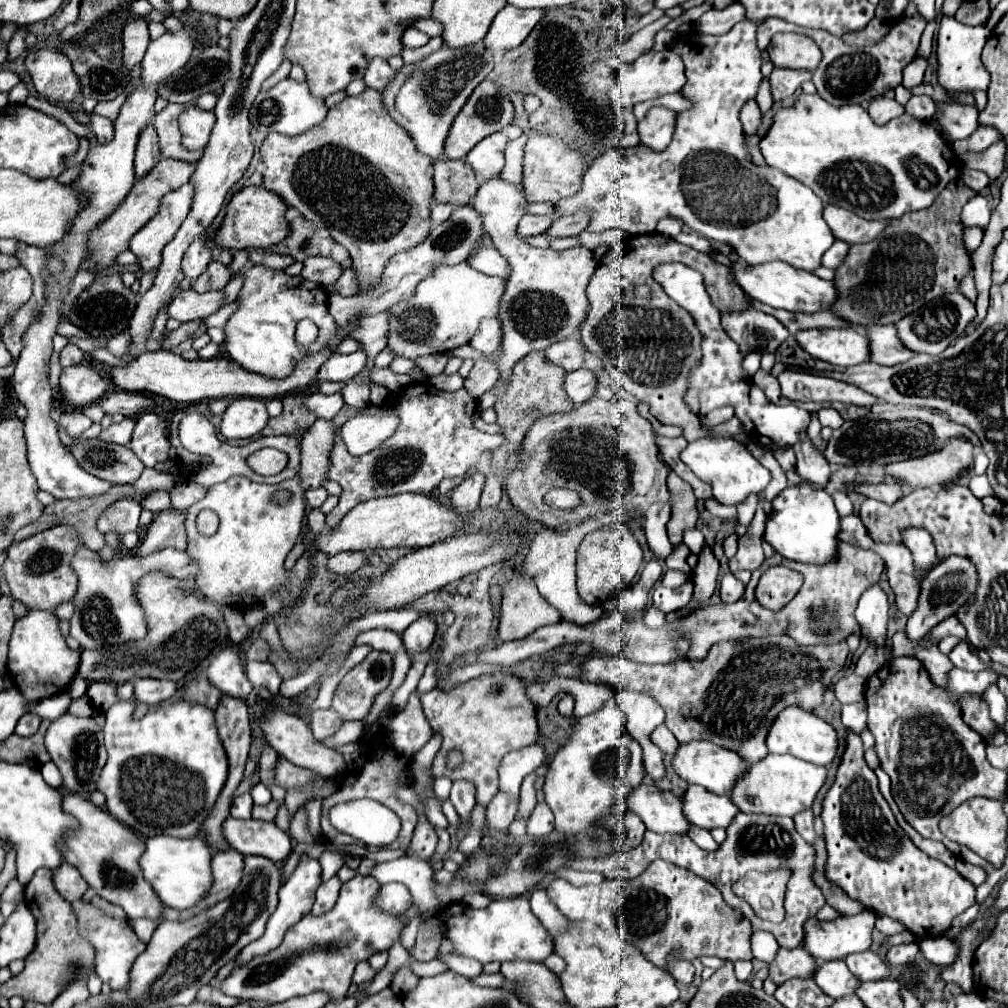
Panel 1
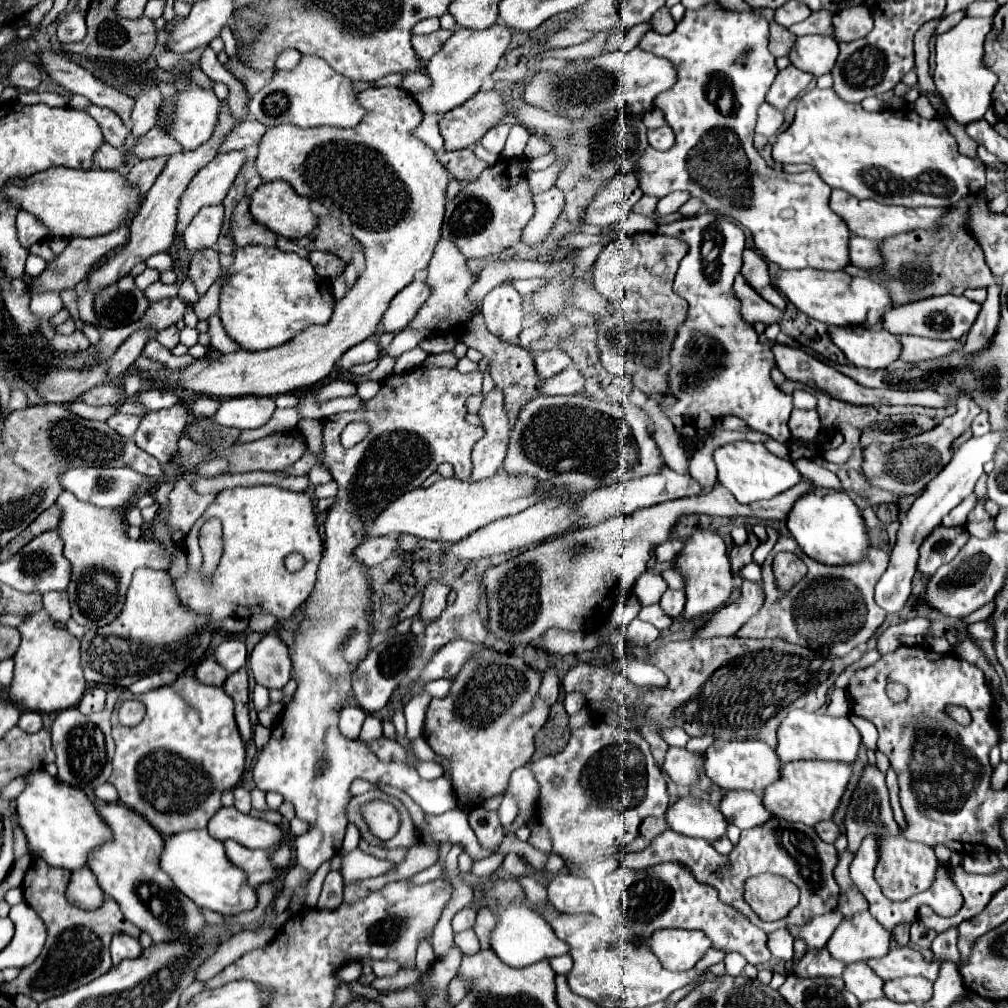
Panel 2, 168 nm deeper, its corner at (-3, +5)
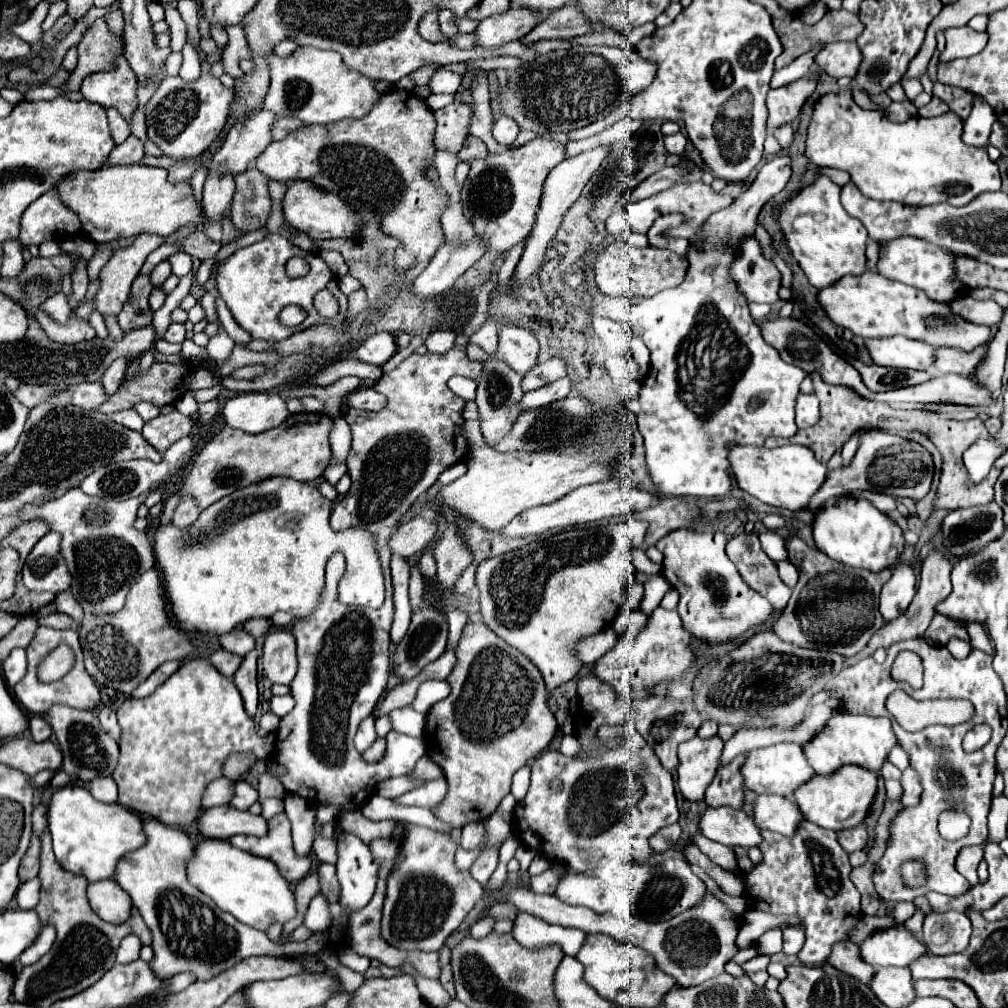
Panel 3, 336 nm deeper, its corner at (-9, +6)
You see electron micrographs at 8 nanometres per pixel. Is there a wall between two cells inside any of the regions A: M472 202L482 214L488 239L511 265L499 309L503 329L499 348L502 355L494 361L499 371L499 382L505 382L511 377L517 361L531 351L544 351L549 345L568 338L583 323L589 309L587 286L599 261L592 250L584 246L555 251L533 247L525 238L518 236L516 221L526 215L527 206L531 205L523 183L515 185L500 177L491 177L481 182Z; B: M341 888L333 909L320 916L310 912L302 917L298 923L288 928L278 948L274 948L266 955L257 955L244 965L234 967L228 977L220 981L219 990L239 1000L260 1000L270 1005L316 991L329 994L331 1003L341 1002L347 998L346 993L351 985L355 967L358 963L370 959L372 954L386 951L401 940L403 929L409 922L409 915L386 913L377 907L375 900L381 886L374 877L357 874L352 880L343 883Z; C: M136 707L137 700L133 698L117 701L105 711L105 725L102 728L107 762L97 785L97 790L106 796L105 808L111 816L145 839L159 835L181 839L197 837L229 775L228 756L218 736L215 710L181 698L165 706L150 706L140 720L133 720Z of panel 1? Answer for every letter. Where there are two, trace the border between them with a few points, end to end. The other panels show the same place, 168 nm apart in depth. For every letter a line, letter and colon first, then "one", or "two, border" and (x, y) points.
A: one
B: one
C: one

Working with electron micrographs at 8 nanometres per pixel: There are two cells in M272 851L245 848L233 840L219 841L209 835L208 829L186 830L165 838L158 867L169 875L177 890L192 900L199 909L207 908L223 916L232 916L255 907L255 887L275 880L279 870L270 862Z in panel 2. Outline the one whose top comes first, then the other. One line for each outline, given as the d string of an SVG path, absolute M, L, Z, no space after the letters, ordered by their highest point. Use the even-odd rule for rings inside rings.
M208 829L186 830L166 837L158 867L199 909L207 908L223 916L232 916L256 905L255 887L246 884L245 872L230 864L223 841L210 836Z
M224 840L223 844L230 864L245 872L248 886L257 887L265 882L275 880L279 870L270 862L272 849L245 848L233 840Z

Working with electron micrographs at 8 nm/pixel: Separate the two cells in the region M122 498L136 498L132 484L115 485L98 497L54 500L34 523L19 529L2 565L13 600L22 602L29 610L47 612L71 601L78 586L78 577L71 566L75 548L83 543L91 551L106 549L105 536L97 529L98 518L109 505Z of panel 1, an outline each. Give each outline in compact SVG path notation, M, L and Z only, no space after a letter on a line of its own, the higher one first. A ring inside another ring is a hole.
M132 484L115 485L104 495L98 497L54 500L53 503L43 509L42 515L40 515L40 517L38 517L34 523L30 523L23 529L18 530L18 533L16 533L14 536L13 544L17 544L17 542L25 540L35 533L46 531L52 527L70 526L74 530L77 530L82 543L89 546L91 551L100 552L106 549L106 544L105 536L101 534L99 529L97 529L98 518L100 517L100 514L102 514L102 512L109 507L109 505L114 504L115 501L119 501L119 499L122 498L136 498Z
M56 526L46 531L35 533L31 537L11 544L7 548L6 560L2 565L2 572L9 585L11 596L14 601L22 602L29 610L43 610L53 612L54 608L61 606L64 602L71 601L76 594L78 586L78 577L71 566L71 557L75 554L75 548L78 543L82 543L77 530L70 526Z

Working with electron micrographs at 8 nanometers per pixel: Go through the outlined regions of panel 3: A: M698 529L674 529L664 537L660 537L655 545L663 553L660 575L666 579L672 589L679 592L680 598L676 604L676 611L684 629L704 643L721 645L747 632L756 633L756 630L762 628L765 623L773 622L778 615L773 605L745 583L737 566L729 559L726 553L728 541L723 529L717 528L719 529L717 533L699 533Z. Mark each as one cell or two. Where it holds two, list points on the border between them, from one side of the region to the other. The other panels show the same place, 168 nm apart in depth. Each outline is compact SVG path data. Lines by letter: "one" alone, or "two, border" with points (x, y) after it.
A: one

